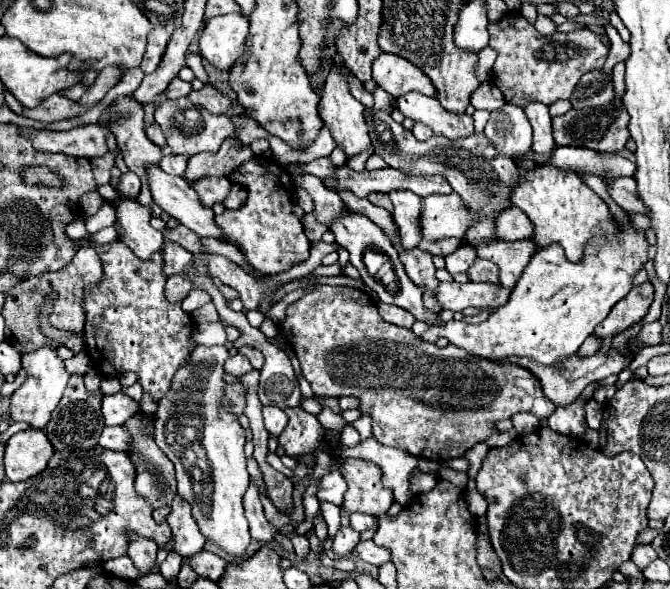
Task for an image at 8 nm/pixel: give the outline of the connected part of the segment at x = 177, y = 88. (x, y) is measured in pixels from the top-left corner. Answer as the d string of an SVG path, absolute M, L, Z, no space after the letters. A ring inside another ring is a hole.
M174 77L174 79L170 81L170 85L166 87L164 95L166 95L168 99L176 99L176 97L186 97L190 91L192 91L192 89L190 89L190 83Z

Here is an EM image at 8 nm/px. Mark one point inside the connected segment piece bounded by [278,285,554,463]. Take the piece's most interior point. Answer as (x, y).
(435, 403)

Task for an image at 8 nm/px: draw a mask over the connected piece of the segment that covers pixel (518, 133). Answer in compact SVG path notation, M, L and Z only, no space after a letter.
M504 105L490 113L484 137L504 157L518 159L532 149L532 127L524 111L516 105Z

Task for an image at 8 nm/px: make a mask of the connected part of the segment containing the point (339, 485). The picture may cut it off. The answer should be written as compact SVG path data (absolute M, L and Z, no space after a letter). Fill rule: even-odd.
M332 471L332 473L328 473L328 475L324 475L324 477L320 479L316 497L318 497L320 503L322 503L322 501L328 501L328 503L340 505L344 491L346 491L346 481L340 477L340 473Z

